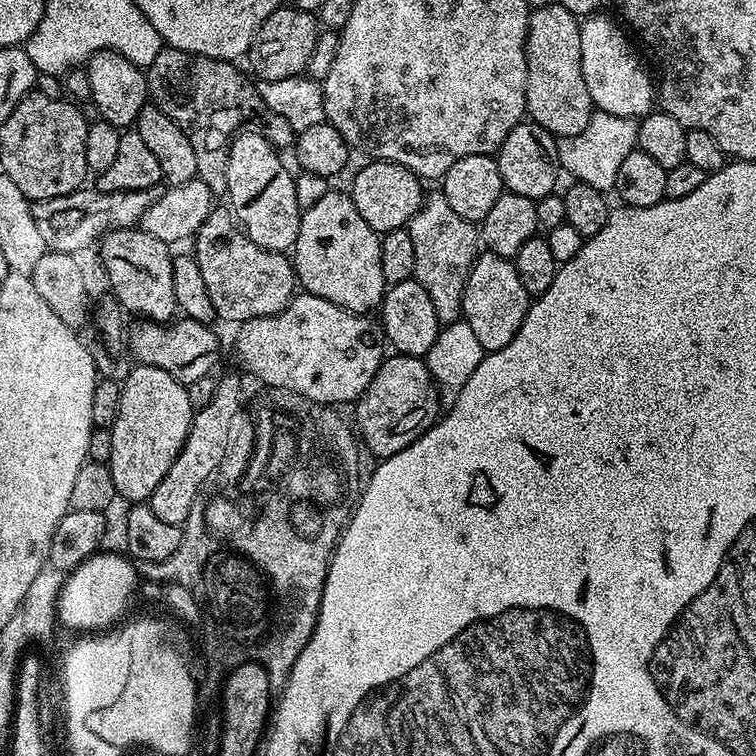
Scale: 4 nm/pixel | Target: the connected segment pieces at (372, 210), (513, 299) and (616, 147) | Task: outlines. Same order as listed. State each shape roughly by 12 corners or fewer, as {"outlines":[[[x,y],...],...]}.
{"outlines":[[[375,158],[350,187],[381,234],[407,228],[426,195],[421,177]],[[484,250],[462,319],[485,353],[518,334],[530,297],[515,263]],[[595,111],[557,163],[599,192],[635,151],[637,119]]]}

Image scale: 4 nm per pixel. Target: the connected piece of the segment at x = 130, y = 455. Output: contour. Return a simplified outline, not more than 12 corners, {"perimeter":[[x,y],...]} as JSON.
{"perimeter":[[137,363],[120,384],[107,462],[144,502],[178,458],[185,385]]}

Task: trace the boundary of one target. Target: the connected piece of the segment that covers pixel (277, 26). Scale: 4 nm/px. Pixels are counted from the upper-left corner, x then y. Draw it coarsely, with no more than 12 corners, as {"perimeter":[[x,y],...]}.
{"perimeter":[[276,8],[246,63],[257,81],[299,77],[321,31],[313,13]]}

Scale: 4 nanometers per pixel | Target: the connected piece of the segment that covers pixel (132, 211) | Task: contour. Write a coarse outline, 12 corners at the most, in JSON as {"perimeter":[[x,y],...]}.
{"perimeter":[[81,186],[31,201],[50,252],[80,254],[105,234],[135,228],[159,187]]}

